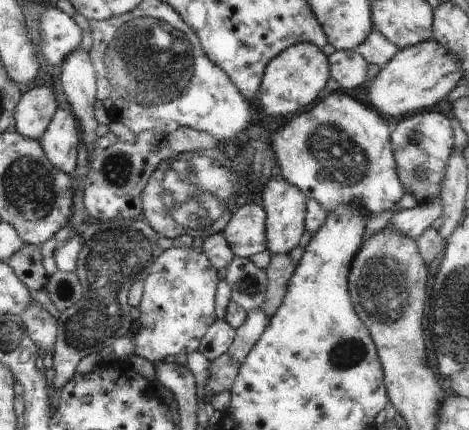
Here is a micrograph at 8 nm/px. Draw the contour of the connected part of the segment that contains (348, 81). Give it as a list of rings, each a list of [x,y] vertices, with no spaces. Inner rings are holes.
[[[336,50],[326,57],[329,77],[340,89],[356,89],[366,80],[366,63],[356,51]]]

